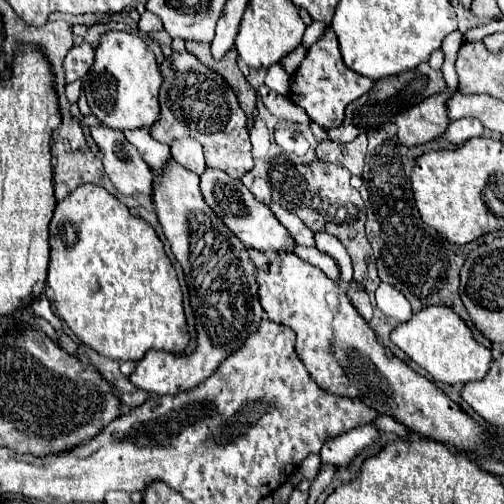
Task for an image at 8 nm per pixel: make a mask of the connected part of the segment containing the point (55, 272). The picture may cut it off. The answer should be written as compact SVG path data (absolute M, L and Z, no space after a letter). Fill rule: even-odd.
M84 184L64 198L50 222L50 264L48 284L54 292L54 306L68 328L98 354L112 360L138 362L148 350L172 354L184 352L190 332L182 308L182 290L176 270L164 252L154 228L134 216L116 196L96 184Z

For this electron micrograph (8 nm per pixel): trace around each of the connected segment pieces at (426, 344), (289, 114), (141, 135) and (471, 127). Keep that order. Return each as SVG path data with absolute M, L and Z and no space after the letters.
M428 306L416 312L408 322L400 324L390 332L390 340L406 352L418 366L422 366L434 380L446 384L464 384L480 380L488 372L492 354L488 348L478 344L466 322L454 314L448 306Z
M260 86L258 94L260 94L264 106L270 110L270 114L274 114L276 118L298 122L298 124L310 124L308 114L304 110L300 110L300 106L296 106L288 96L276 94L268 86Z
M136 128L136 130L124 130L126 140L136 146L136 150L140 152L140 156L144 158L144 162L154 170L160 172L164 162L168 162L170 158L170 148L158 140L154 140L150 136L148 128Z
M460 118L460 120L454 120L450 122L450 126L446 128L444 136L452 142L452 144L462 144L474 136L480 136L484 130L482 122L480 120L474 120L474 118Z

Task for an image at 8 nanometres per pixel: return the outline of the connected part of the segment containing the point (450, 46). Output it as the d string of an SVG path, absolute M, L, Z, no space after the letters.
M456 30L456 32L448 34L448 38L444 38L444 42L442 42L442 52L444 52L444 56L450 58L450 60L454 60L454 58L456 58L456 50L460 48L460 42L464 42L462 32Z

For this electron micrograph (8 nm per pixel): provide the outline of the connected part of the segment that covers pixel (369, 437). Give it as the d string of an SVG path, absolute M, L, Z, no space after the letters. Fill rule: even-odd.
M374 424L358 426L340 438L332 438L320 450L322 462L332 464L336 468L348 468L350 462L368 446L372 446L380 436L380 430Z

